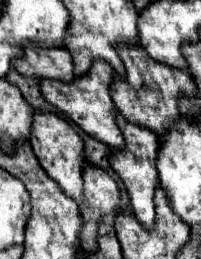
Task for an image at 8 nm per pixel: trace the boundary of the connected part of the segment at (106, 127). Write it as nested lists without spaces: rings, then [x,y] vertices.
[[[94,60],[88,74],[84,74],[82,78],[76,78],[72,84],[64,84],[64,82],[56,82],[56,80],[42,80],[40,90],[42,90],[42,96],[46,98],[46,102],[56,106],[60,112],[64,112],[86,134],[104,142],[112,150],[122,150],[122,148],[126,148],[126,142],[116,124],[116,106],[110,98],[112,84],[114,84],[114,70],[108,64],[104,64],[104,60]]]

